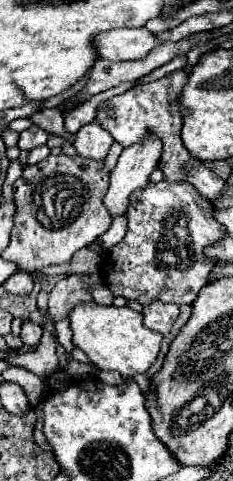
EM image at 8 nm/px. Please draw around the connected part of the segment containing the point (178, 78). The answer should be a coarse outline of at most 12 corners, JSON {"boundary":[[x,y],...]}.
{"boundary":[[186,72],[102,104],[96,122],[124,148],[162,140],[166,182],[188,180],[178,96]]}

